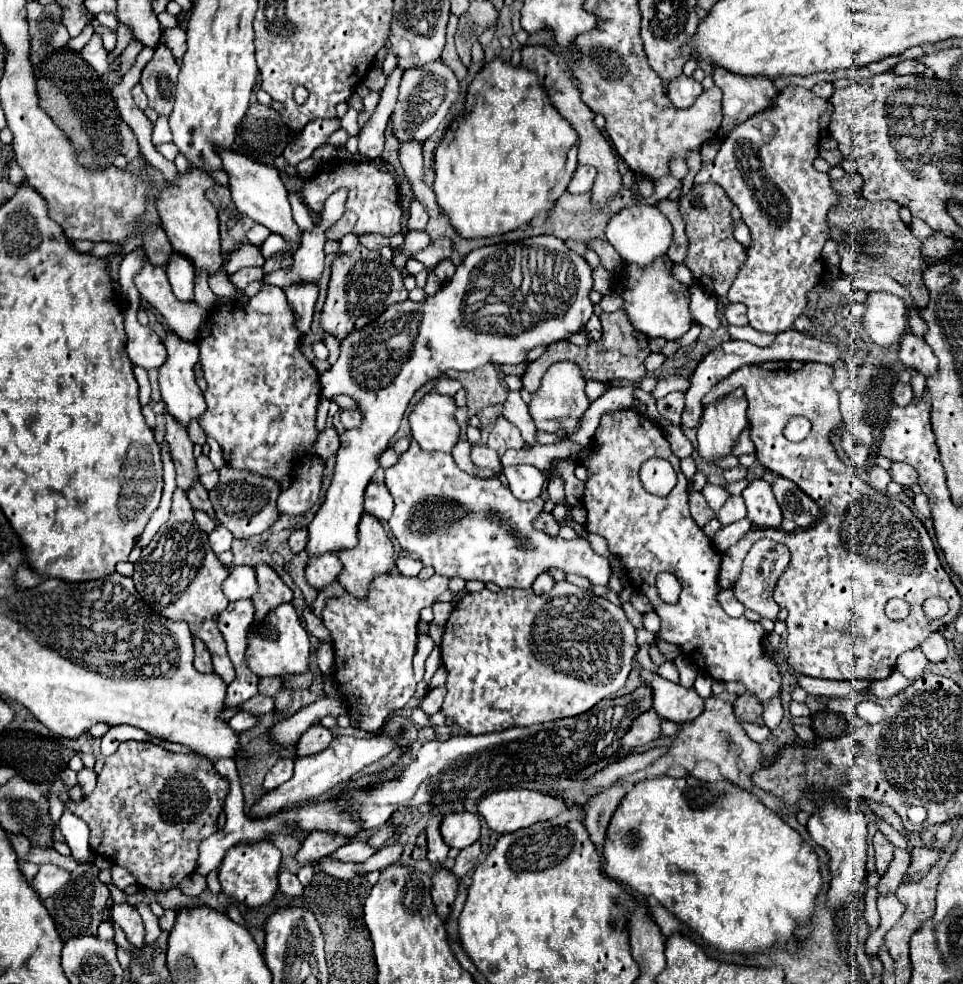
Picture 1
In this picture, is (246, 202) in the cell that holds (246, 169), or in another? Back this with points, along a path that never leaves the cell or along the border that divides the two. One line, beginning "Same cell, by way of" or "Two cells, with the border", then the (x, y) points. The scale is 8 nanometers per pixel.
Same cell, by way of (245, 185)

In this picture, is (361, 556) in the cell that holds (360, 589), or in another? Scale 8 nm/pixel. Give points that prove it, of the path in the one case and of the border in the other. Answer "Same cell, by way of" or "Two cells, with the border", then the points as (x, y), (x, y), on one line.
Same cell, by way of (365, 581)

